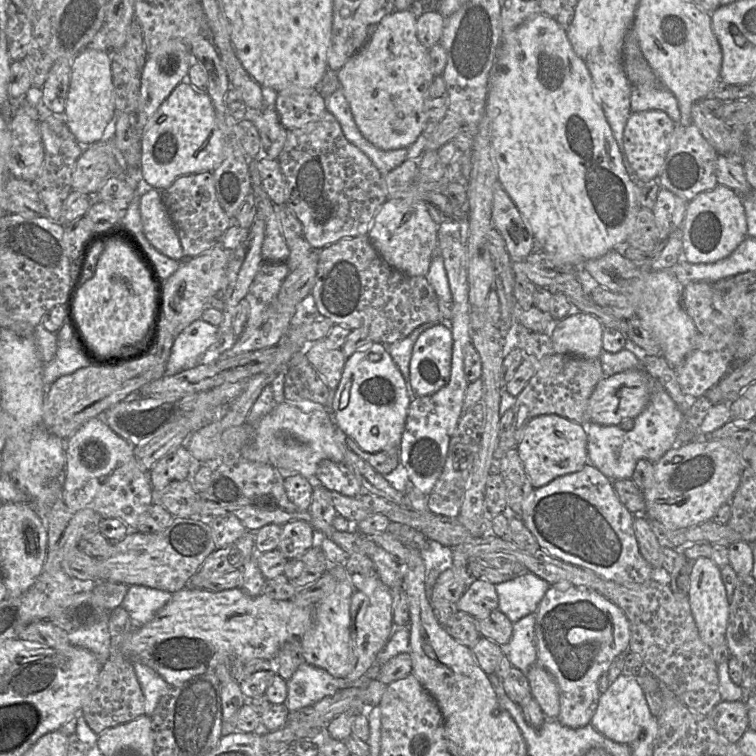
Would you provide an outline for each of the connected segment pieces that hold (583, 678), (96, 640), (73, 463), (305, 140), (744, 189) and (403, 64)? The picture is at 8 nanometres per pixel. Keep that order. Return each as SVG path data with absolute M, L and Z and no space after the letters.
M570 583L549 586L535 612L535 641L537 662L555 680L560 699L558 721L570 728L588 725L597 708L600 692L598 680L607 671L614 658L629 649L630 623L625 613L613 602L596 591L577 588Z
M102 621L89 627L68 633L71 645L92 652L103 663L110 654L110 630L108 621Z
M101 415L96 418L89 419L80 428L78 428L67 440L65 440L65 452L66 452L66 466L65 466L65 478L63 489L61 492L61 499L65 506L70 511L79 511L82 509L91 509L101 515L103 519L105 518L119 518L121 519L130 530L136 530L139 517L149 509L149 507L154 503L154 491L152 489L148 472L142 470L137 463L134 456L134 446L128 441L117 435L102 419Z
M328 112L323 113L321 119L315 122L308 123L302 128L287 130L287 139L284 147L278 157L281 172L286 180L289 197L286 205L290 207L303 227L303 236L313 249L321 250L324 247L337 242L343 238L356 237L361 235L368 235L373 218L376 212L387 200L386 186L383 175L374 166L372 161L365 155L358 147L350 143L343 134L342 128L333 114Z
M719 155L715 168L717 183L729 187L739 195L752 192L739 155Z
M394 10L377 25L364 46L337 72L340 87L350 104L361 134L381 150L408 148L424 130L427 121L425 98L432 99L430 85L435 77L428 49L417 38L417 18L409 10Z

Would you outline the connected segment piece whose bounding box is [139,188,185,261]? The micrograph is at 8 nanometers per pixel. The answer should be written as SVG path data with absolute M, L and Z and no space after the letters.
M144 188L139 203L144 234L150 244L171 259L184 260L179 236L164 204L162 192Z

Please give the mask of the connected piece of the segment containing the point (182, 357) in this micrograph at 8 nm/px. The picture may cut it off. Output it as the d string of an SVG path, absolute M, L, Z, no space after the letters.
M198 319L175 339L166 363L165 375L172 376L207 361L210 349L218 340L218 327Z

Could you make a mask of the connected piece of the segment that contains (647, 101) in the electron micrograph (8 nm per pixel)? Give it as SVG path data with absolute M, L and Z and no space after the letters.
M633 87L630 98L631 112L660 110L665 112L676 125L680 121L680 109L677 99L667 88L658 87Z

